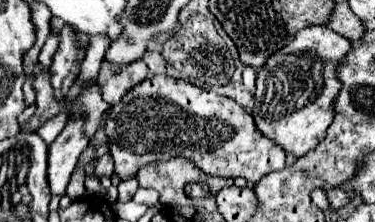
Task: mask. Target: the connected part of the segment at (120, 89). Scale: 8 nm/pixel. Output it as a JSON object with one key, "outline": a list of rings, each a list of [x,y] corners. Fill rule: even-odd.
{"outline":[[[135,61],[123,67],[119,73],[115,73],[115,69],[109,63],[103,63],[97,79],[103,87],[103,99],[109,105],[117,105],[123,99],[123,95],[127,95],[135,85],[139,85],[147,77],[147,73],[149,69],[145,61]]]}

